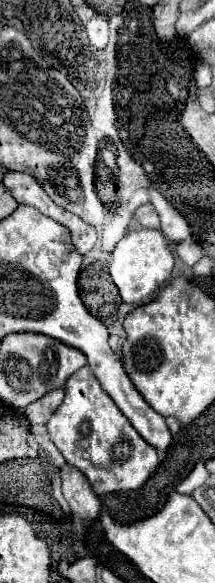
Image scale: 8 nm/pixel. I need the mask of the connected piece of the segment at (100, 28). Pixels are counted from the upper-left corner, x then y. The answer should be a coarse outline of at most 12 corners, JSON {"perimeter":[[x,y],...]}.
{"perimeter":[[93,18],[85,24],[93,46],[105,48],[109,40],[107,22]]}

